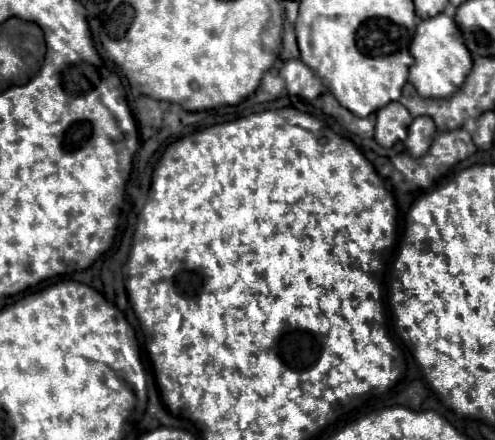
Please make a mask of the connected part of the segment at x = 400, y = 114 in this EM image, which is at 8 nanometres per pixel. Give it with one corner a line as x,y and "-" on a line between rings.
389,102
385,108
377,112
375,124
375,140
377,144
391,148
395,142
407,138
407,128
413,122
409,110
399,102

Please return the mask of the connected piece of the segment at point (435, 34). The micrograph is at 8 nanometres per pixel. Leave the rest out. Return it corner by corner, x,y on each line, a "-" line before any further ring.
447,14
421,20
415,30
409,50
415,60
409,66
409,82
415,86
415,90
421,98
453,96
453,92
457,92
461,88
461,84
465,84
465,80
471,72
471,66
473,66
473,58
465,44
465,38
461,36
461,30
457,28
455,20
449,18

